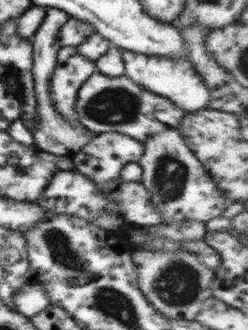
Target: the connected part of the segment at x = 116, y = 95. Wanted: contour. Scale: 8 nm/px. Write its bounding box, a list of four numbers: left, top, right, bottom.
[75,72,185,142]

